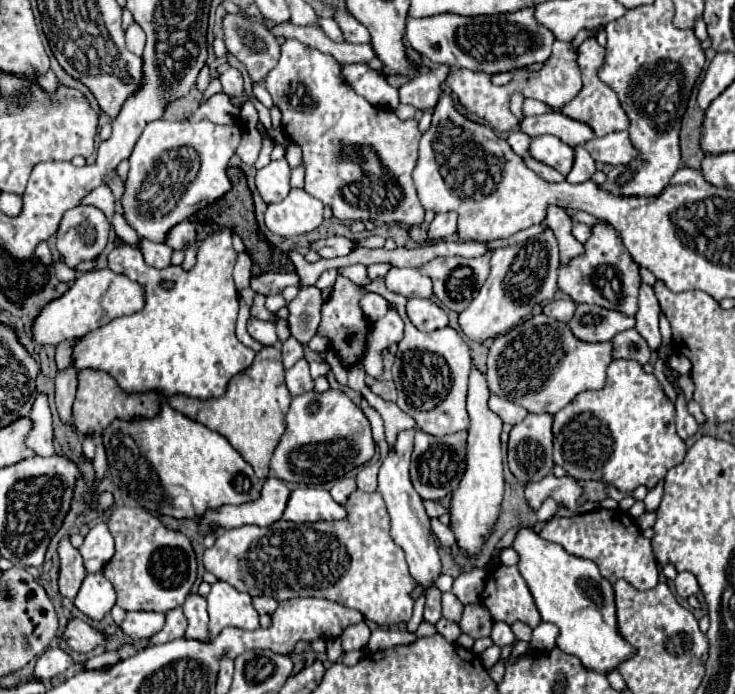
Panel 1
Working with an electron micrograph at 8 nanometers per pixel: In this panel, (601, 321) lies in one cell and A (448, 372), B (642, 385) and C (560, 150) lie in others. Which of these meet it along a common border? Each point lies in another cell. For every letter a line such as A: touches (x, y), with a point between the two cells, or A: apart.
A: apart
B: apart
C: apart

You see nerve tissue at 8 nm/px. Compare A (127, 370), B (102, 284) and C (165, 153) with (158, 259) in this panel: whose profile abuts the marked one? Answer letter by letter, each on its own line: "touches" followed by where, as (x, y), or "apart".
A: touches (147, 263)
B: apart
C: touches (151, 239)

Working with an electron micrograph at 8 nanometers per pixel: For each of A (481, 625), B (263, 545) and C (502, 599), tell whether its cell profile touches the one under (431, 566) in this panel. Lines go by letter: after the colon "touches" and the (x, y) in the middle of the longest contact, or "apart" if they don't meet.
A: apart
B: touches (393, 540)
C: apart

